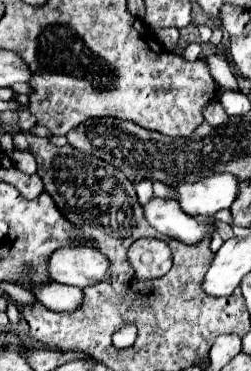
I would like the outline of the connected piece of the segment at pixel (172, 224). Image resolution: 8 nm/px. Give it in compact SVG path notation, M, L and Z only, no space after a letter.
M153 198L147 206L143 206L147 222L161 234L175 238L183 244L199 244L203 238L213 238L213 228L181 214L177 210L177 202L165 202L163 198Z

